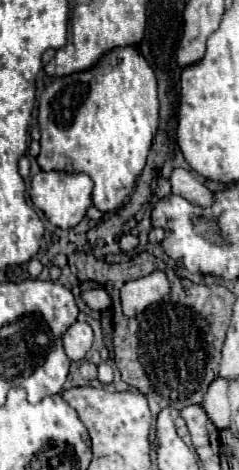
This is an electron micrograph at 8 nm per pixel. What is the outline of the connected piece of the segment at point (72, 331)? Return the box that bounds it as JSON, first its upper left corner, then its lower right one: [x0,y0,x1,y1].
[63,323,93,361]

